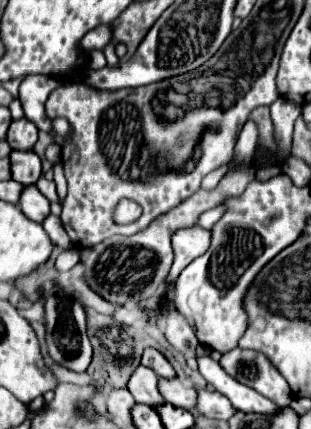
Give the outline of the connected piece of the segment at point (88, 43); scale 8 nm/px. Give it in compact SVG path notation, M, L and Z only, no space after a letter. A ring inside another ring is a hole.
M98 26L80 40L80 48L84 50L102 50L108 42L112 42L112 30L106 26Z

